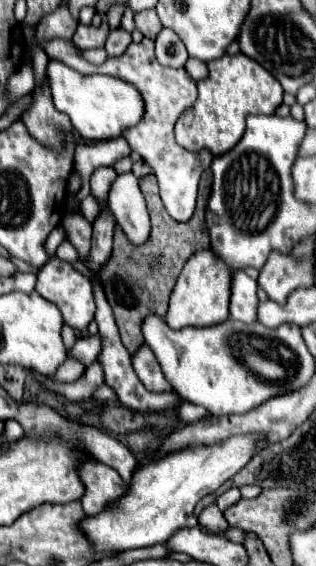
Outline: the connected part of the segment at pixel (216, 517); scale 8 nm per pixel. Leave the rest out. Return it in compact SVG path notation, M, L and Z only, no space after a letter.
M209 504L207 508L203 508L203 512L199 514L199 524L205 528L211 528L213 532L229 528L229 524L223 518L223 512L217 508L217 504Z

